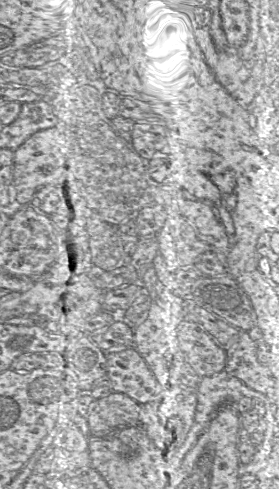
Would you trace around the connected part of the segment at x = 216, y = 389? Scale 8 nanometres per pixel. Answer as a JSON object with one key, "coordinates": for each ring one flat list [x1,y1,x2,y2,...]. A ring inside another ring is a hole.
{"coordinates":[[225,367,225,369,220,372,215,372,210,376,203,377,198,385,198,404,195,424,185,441,185,451,188,453,191,448,197,444,204,431,205,433,209,432,215,415,225,403,238,401,242,397,256,397,256,390,248,387,243,380,237,376,234,367]]}

